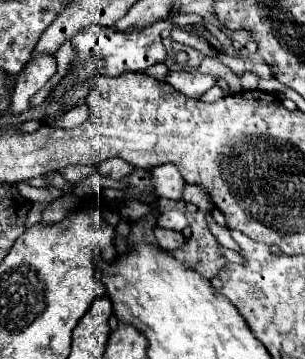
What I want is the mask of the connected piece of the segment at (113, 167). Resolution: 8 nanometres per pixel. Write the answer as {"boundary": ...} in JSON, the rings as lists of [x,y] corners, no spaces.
{"boundary":[[[113,157],[105,163],[101,163],[97,167],[97,171],[103,175],[103,177],[111,177],[111,179],[121,179],[125,175],[129,175],[133,171],[133,165],[129,165],[127,161],[121,161],[119,157]]]}

